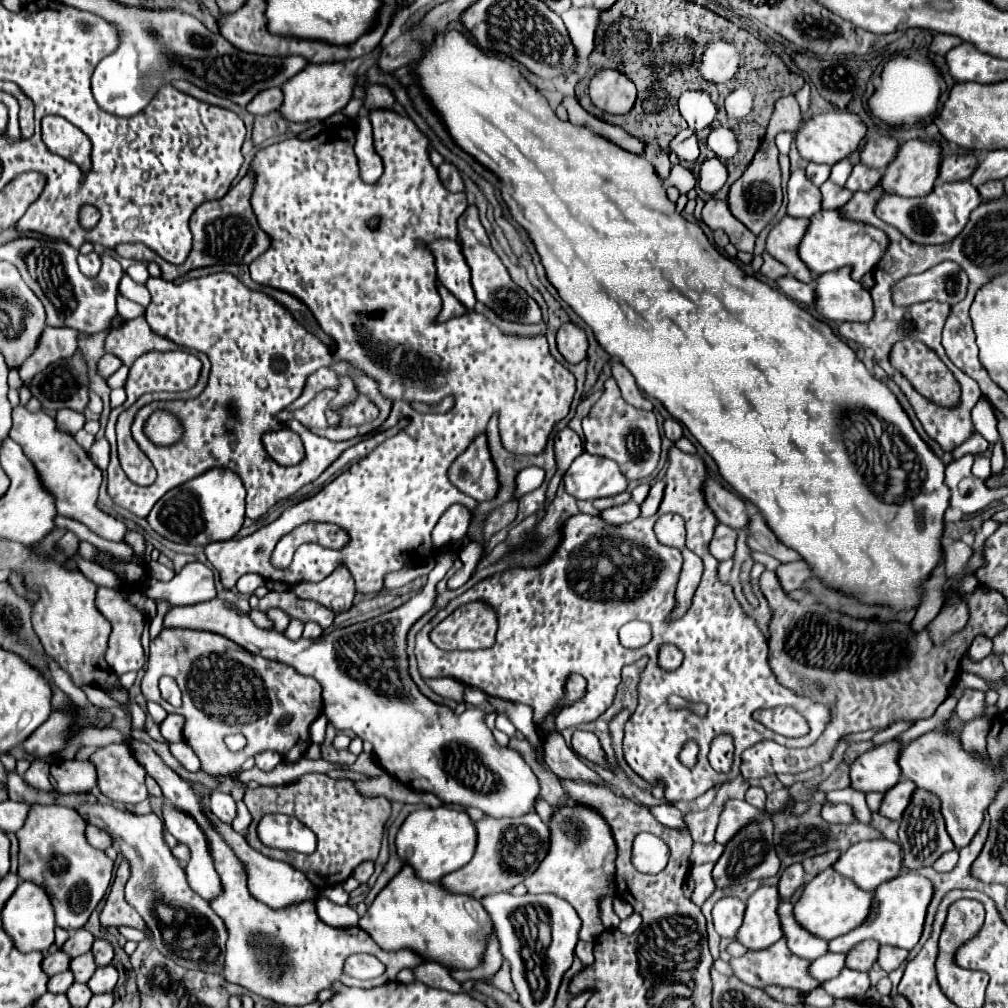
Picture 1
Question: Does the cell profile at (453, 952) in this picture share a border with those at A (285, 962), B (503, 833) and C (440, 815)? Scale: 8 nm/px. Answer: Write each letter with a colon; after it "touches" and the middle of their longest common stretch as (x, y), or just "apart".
A: touches (389, 950)
B: touches (458, 892)
C: touches (418, 876)

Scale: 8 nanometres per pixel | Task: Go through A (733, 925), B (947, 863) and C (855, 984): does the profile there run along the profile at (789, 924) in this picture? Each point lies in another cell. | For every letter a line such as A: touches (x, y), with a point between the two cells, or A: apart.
A: apart
B: apart
C: apart

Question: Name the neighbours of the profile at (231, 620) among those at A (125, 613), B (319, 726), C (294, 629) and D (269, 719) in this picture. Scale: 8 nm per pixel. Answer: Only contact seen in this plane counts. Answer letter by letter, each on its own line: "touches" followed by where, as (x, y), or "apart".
A: apart
B: touches (326, 718)
C: touches (290, 638)
D: touches (259, 655)

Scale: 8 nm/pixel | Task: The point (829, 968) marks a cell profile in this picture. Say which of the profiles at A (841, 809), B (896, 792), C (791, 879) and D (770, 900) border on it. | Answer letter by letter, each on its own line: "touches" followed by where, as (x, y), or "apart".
A: apart
B: apart
C: apart
D: apart

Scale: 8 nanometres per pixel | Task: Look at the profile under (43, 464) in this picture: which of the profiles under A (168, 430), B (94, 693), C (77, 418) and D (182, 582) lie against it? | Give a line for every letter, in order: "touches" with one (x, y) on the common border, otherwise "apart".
A: apart
B: apart
C: touches (58, 427)
D: apart

